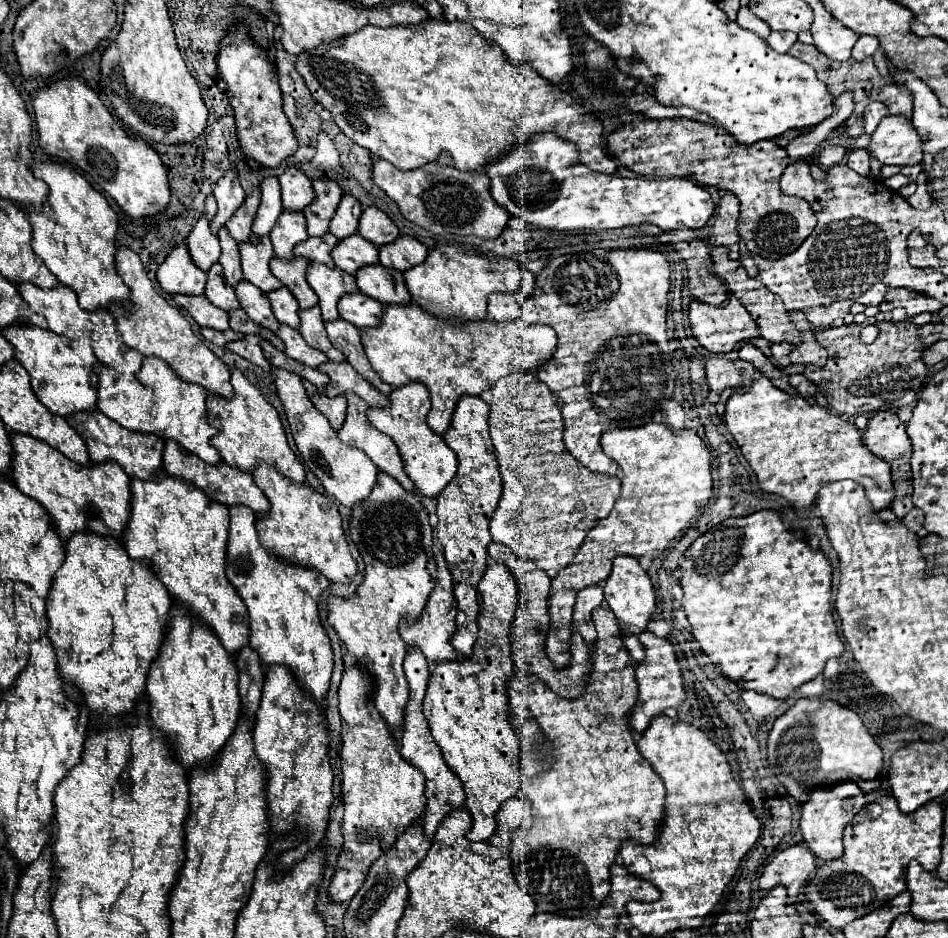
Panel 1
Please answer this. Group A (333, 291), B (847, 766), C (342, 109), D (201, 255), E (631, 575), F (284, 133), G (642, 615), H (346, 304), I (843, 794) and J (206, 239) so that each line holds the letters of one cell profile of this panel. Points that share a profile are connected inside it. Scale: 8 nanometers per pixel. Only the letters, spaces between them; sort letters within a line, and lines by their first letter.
A
B
C
D J
E G
F
H
I

